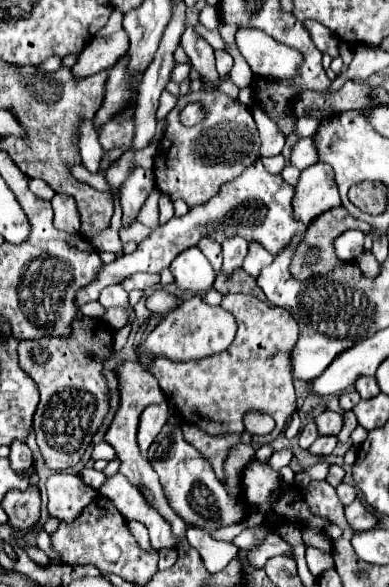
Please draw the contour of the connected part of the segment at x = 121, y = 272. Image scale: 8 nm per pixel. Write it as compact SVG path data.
M255 161L249 169L245 169L239 177L235 177L233 181L225 183L221 187L221 191L209 199L203 205L191 207L187 211L187 215L183 217L171 217L165 227L159 223L158 198L161 192L153 189L151 195L147 197L145 205L139 211L137 221L147 225L151 229L151 235L139 243L139 247L129 253L123 255L119 259L115 259L109 265L103 265L97 271L97 281L91 281L89 285L85 285L85 289L77 291L77 307L83 307L85 303L97 301L99 293L109 287L109 285L119 285L125 277L137 273L137 271L145 271L145 273L159 273L163 267L169 267L171 261L177 257L177 253L195 247L197 241L205 235L211 235L213 239L217 239L219 243L225 237L233 237L233 235L241 235L247 241L259 241L271 255L277 255L285 243L289 243L296 233L305 231L305 226L293 219L292 200L295 194L295 187L285 183L281 175L273 175L269 173L261 161Z

